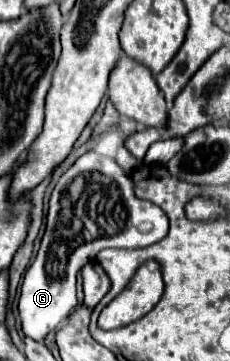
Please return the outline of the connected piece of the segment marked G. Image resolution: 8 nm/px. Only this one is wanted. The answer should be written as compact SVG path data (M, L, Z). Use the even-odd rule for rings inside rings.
M88 152L68 168L52 196L46 216L46 232L40 242L40 250L24 274L22 296L18 302L22 332L42 342L48 332L62 324L76 302L76 274L78 270L96 258L104 248L146 248L160 242L168 234L166 214L152 202L140 200L134 194L130 174L122 170L114 160ZM74 180L84 180L82 196L72 192ZM108 212L108 214L106 214ZM114 212L114 214L110 214Z

